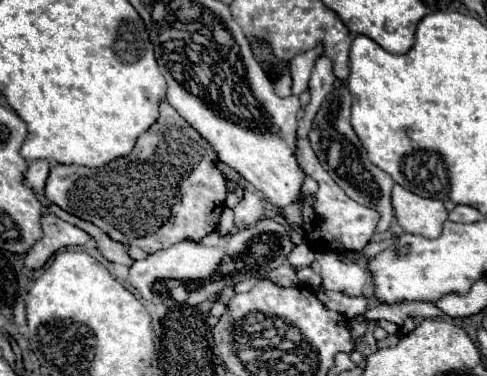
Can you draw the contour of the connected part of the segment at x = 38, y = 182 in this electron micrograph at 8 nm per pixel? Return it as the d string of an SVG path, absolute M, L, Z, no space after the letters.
M32 161L32 163L28 163L28 167L24 171L24 183L26 183L26 187L30 187L34 191L44 189L48 173L50 173L48 161Z

